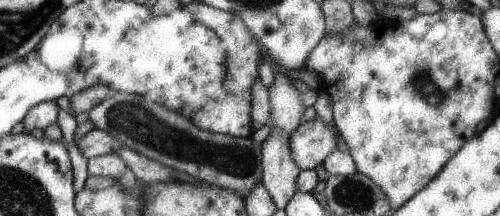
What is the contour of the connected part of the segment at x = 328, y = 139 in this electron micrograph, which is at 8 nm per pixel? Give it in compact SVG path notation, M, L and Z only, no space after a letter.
M318 115L300 123L289 140L294 162L301 170L322 166L327 156L337 149L336 140L339 136L336 125L325 124Z

